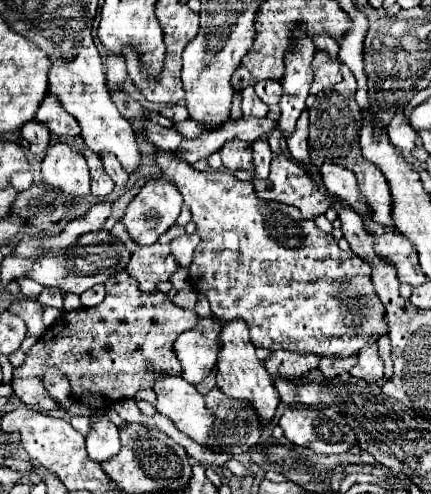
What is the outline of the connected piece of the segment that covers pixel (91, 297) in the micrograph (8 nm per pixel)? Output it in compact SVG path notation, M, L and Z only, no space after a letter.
M97 284L97 286L89 288L89 292L83 292L83 294L81 294L81 302L83 302L85 308L101 304L103 298L105 298L105 286L103 286L103 284Z

